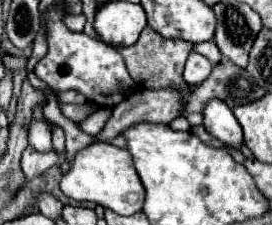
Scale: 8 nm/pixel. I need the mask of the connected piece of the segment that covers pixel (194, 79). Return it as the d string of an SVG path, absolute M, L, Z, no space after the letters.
M191 51L191 55L187 57L187 63L185 63L183 77L191 87L195 87L195 85L199 85L201 81L205 81L209 77L211 69L213 69L213 63L207 57L199 55L197 51Z

